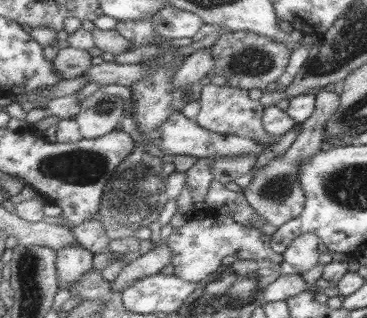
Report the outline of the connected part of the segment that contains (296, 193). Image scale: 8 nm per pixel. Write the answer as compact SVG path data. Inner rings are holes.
M320 89L315 94L315 107L312 114L301 123L301 132L290 146L277 157L274 157L263 168L254 171L251 180L241 193L246 202L261 216L265 222L272 226L280 226L287 220L296 218L303 209L305 196L302 190L298 167L306 161L309 156L314 156L320 149L323 141L323 126L326 119L337 109L339 98L333 91Z

